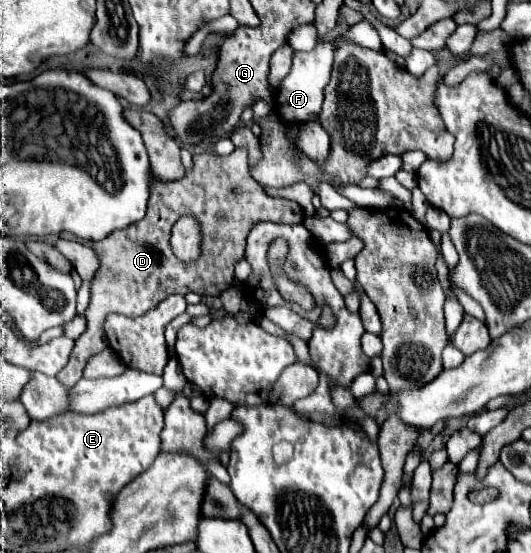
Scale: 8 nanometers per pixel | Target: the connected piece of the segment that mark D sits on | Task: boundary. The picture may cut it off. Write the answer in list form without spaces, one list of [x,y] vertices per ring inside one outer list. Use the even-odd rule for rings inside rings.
[[[235,149],[227,157],[219,157],[219,155],[211,155],[211,153],[195,155],[193,157],[193,171],[187,171],[185,177],[179,179],[179,181],[163,183],[163,181],[153,179],[151,181],[151,197],[149,197],[149,205],[147,205],[147,215],[141,221],[129,225],[127,229],[113,231],[109,237],[105,237],[101,241],[93,241],[93,243],[77,239],[71,233],[61,233],[59,235],[61,239],[73,239],[73,241],[81,241],[83,245],[91,245],[97,251],[97,255],[101,257],[101,269],[97,271],[97,277],[93,279],[93,285],[91,285],[91,303],[89,303],[89,309],[85,313],[85,317],[87,317],[87,331],[81,335],[81,339],[75,341],[75,349],[73,349],[71,359],[65,365],[65,369],[61,369],[59,381],[65,387],[73,387],[83,377],[83,369],[85,369],[87,361],[93,355],[97,355],[103,349],[107,349],[105,335],[103,335],[103,321],[105,321],[107,313],[145,315],[149,309],[155,309],[165,297],[169,297],[173,293],[187,295],[187,293],[193,291],[193,293],[199,293],[199,295],[219,297],[223,291],[231,289],[233,287],[235,263],[245,259],[245,239],[247,239],[247,233],[249,233],[251,225],[257,223],[257,221],[302,224],[303,209],[295,201],[267,195],[265,189],[257,181],[253,181],[253,177],[249,175],[247,151],[245,149]],[[183,215],[193,215],[197,219],[199,227],[201,227],[201,255],[193,263],[183,263],[181,259],[177,259],[175,253],[171,251],[171,243],[169,243],[171,229],[177,223],[177,219],[183,217]]]

